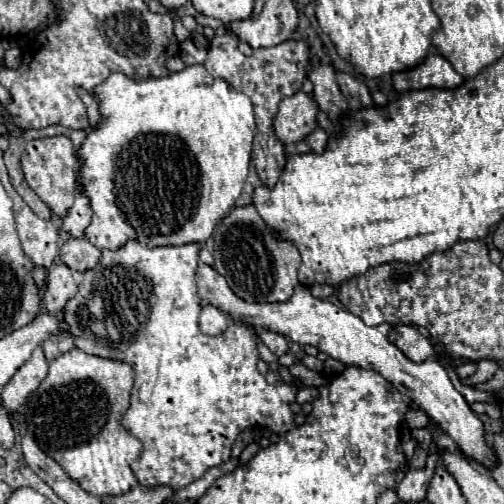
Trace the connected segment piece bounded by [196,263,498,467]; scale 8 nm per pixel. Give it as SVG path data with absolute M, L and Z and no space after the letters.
M204 263L198 265L196 281L198 281L200 301L218 307L222 313L230 315L238 323L246 323L246 325L252 325L258 329L260 327L270 329L274 333L290 337L292 341L296 341L300 345L314 345L320 351L324 351L326 355L330 355L332 359L342 361L344 365L356 365L356 367L378 371L384 379L392 381L392 385L396 385L396 389L400 389L400 393L410 397L422 411L426 411L426 415L434 423L438 423L456 441L456 445L460 447L464 457L468 457L470 461L474 461L476 465L482 465L482 467L494 467L498 463L494 449L486 441L486 431L484 431L482 419L470 409L466 399L454 389L446 369L434 359L428 359L420 365L410 361L396 345L392 345L388 341L388 331L390 331L388 323L368 327L362 323L360 317L352 315L350 311L346 311L330 301L312 297L310 289L306 285L296 285L296 289L288 301L248 303L242 297L238 297L228 287L226 279L218 271L214 271L210 265L204 265Z

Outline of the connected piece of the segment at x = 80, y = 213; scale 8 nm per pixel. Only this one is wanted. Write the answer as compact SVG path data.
M76 191L76 199L74 205L66 211L66 215L62 217L62 225L60 229L66 231L70 237L80 239L86 231L86 227L90 225L92 219L92 209L90 209L90 201L82 191Z

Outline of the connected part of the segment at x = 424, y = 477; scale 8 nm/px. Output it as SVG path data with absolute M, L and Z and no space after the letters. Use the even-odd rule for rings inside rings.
M438 449L436 453L428 453L426 467L424 469L410 469L404 479L400 481L396 493L402 501L422 501L426 499L426 491L430 485L430 479L434 475L434 467L440 461L444 449Z

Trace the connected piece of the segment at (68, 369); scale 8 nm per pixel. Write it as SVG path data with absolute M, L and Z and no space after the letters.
M74 347L50 363L48 377L40 383L38 391L30 397L30 401L22 409L22 419L26 423L28 435L34 437L40 449L46 455L50 455L74 481L78 481L84 491L96 497L120 495L138 483L130 465L140 457L144 447L142 441L132 437L120 423L126 409L130 407L132 385L134 385L134 371L128 363L88 355L78 347Z

